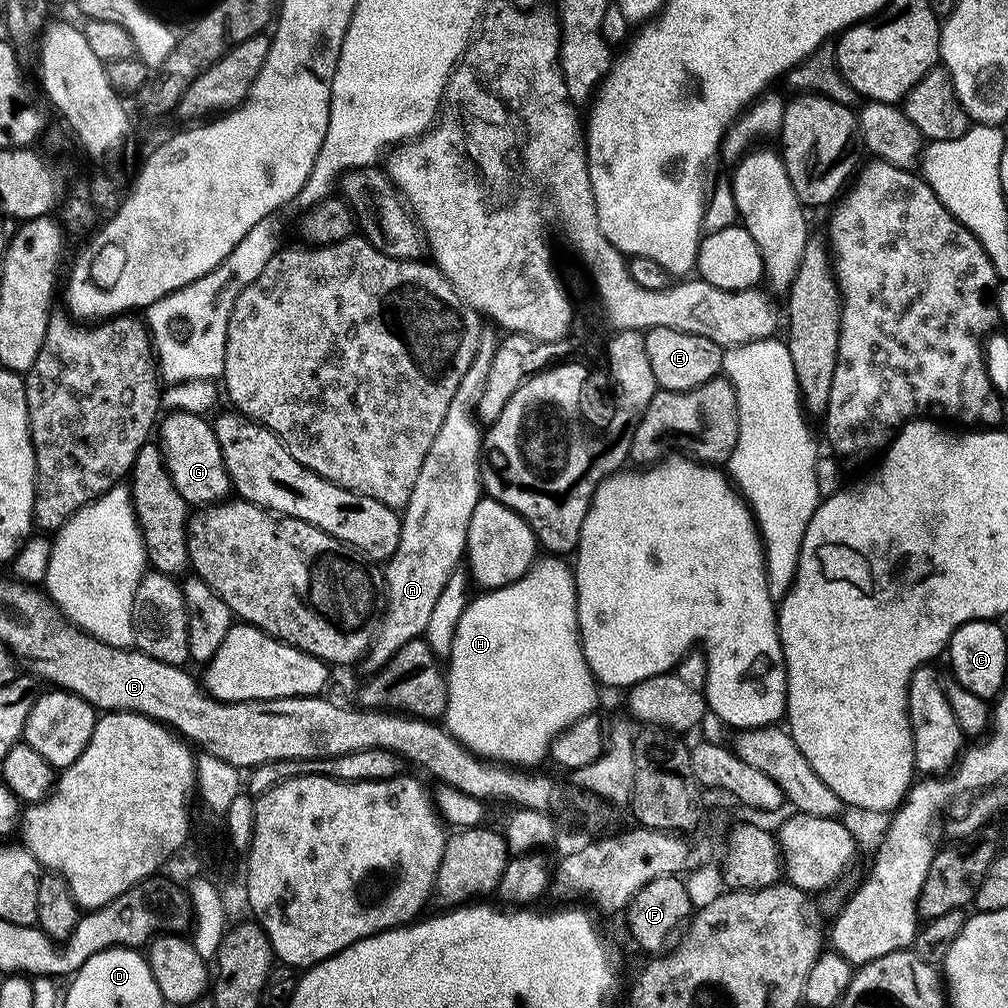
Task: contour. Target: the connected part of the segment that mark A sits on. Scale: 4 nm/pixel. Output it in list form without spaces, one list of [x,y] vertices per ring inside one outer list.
[[[488,330],[481,331],[480,345],[478,346],[478,354],[474,358],[474,362],[470,366],[470,370],[466,370],[466,378],[462,378],[462,382],[458,386],[458,390],[456,391],[456,393],[454,394],[454,398],[450,402],[450,410],[446,410],[446,418],[442,422],[442,430],[438,430],[438,434],[434,438],[434,446],[430,446],[430,454],[426,454],[426,462],[422,462],[422,470],[418,470],[418,482],[414,482],[414,490],[410,494],[410,502],[408,503],[407,506],[404,507],[404,509],[402,509],[402,519],[400,522],[400,541],[398,542],[398,550],[394,550],[394,554],[392,555],[392,559],[387,561],[386,571],[384,572],[384,583],[388,589],[388,602],[387,602],[387,605],[386,605],[385,610],[384,610],[384,618],[382,621],[382,626],[377,627],[376,639],[372,641],[372,646],[371,646],[371,648],[369,648],[367,656],[365,656],[363,661],[362,661],[363,667],[364,666],[368,667],[368,670],[379,670],[379,669],[383,668],[384,665],[388,663],[388,659],[391,656],[393,656],[395,652],[397,652],[398,650],[402,650],[402,646],[406,646],[406,642],[410,642],[411,640],[419,640],[419,639],[421,639],[421,637],[423,637],[424,631],[426,630],[426,622],[430,622],[430,614],[434,610],[434,605],[437,604],[437,602],[438,602],[438,594],[442,594],[442,586],[446,586],[446,578],[450,578],[450,574],[454,571],[457,571],[457,569],[459,569],[461,567],[462,561],[465,559],[466,549],[468,546],[468,531],[470,530],[470,514],[474,514],[474,506],[478,506],[478,502],[482,498],[482,485],[480,483],[480,461],[482,459],[482,428],[481,428],[481,425],[478,423],[478,416],[477,416],[477,413],[474,411],[474,409],[476,406],[476,400],[478,397],[480,397],[480,391],[482,390],[482,386],[486,382],[486,374],[490,370],[490,362],[494,358],[494,354],[496,353],[498,336],[495,336],[495,334],[497,335],[497,333],[495,331],[492,331],[492,332],[488,332]]]

